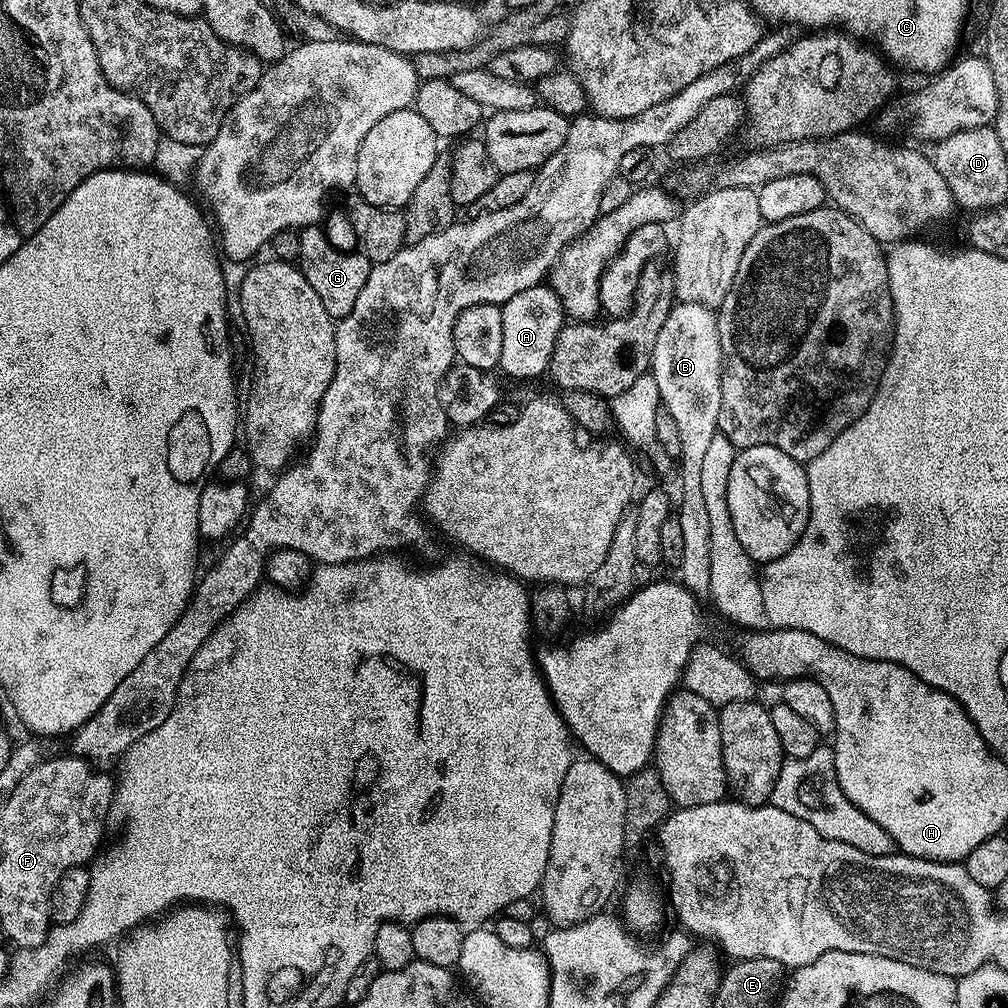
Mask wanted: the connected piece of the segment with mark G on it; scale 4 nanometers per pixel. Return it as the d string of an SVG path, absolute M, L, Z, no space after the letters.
M320 226L299 229L302 250L298 267L303 272L306 282L314 286L314 294L318 294L322 306L326 306L326 314L330 314L333 321L338 322L343 316L350 314L350 310L354 310L354 302L358 294L362 294L362 286L366 286L366 278L370 278L373 263L360 250L339 252L328 241L328 236L322 229L323 227Z

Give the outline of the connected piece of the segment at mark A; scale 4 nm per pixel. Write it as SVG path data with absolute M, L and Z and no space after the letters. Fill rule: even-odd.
M547 283L530 286L522 294L514 294L500 310L502 314L502 358L499 371L516 380L532 380L544 376L552 361L558 334L566 323L566 313L558 294Z

